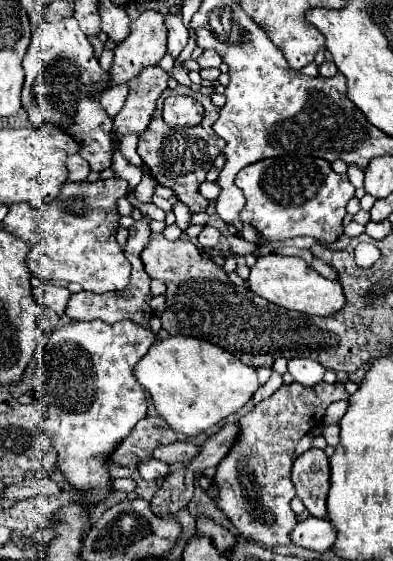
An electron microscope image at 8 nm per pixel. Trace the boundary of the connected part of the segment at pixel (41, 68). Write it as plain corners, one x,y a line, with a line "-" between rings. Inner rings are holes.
74,17
62,19
60,23
42,23
38,29
32,31
32,43
28,47
28,53
24,57
24,87
22,87
22,107
26,109
32,127
42,127
42,125
56,125
62,129
66,135
74,137
80,145
80,155
88,161
92,171
104,171
110,167
110,157
112,157
112,119
100,105
100,91
104,89
108,79
108,73
98,65
98,59
94,57
94,49
86,35
78,29
78,23
-
92,85
98,87
96,93
92,93

